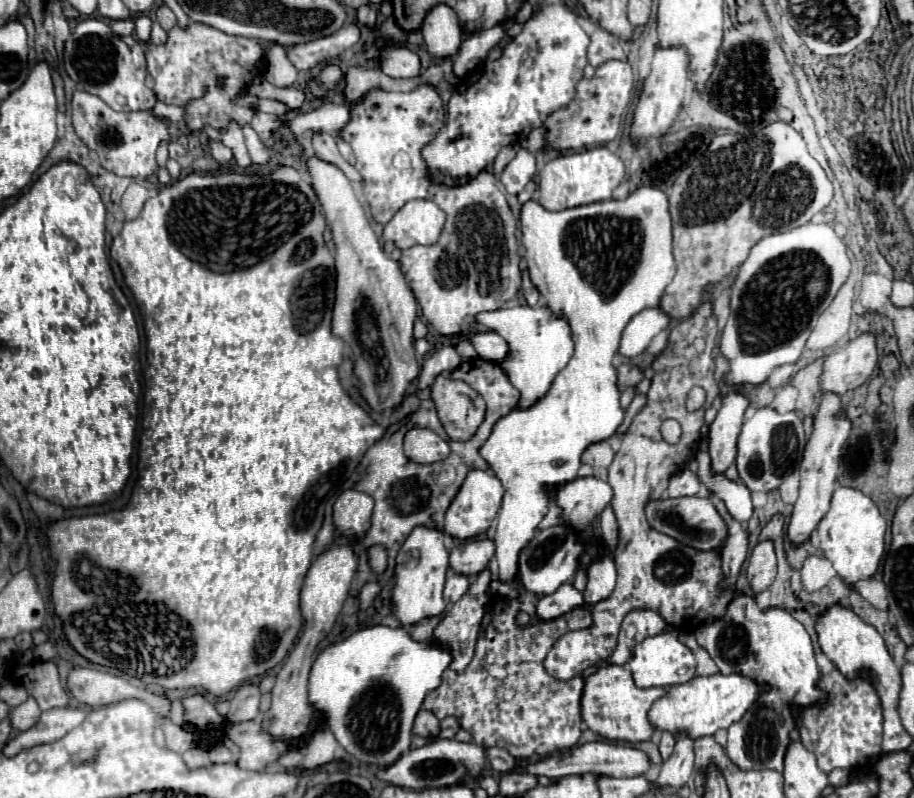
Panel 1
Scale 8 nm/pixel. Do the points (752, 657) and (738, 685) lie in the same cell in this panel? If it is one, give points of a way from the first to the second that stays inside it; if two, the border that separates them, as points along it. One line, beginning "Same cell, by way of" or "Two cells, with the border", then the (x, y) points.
Two cells, with the border (719, 672), (722, 672), (723, 674), (745, 674), (746, 677), (751, 677), (754, 678), (756, 681), (759, 681), (761, 683), (769, 683), (770, 685)

